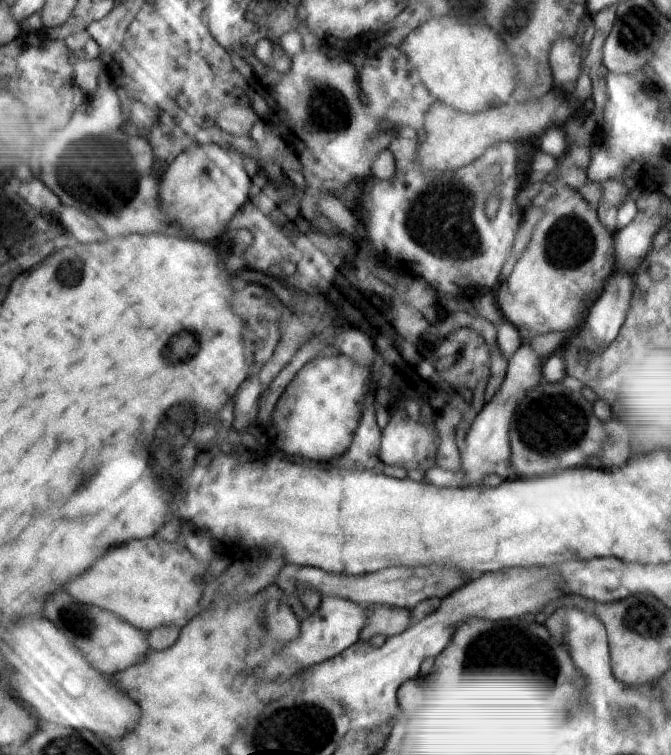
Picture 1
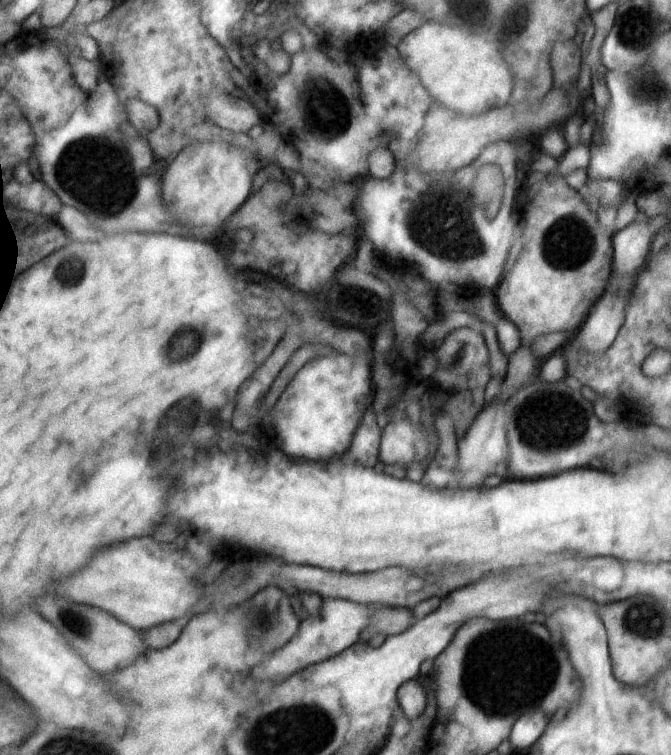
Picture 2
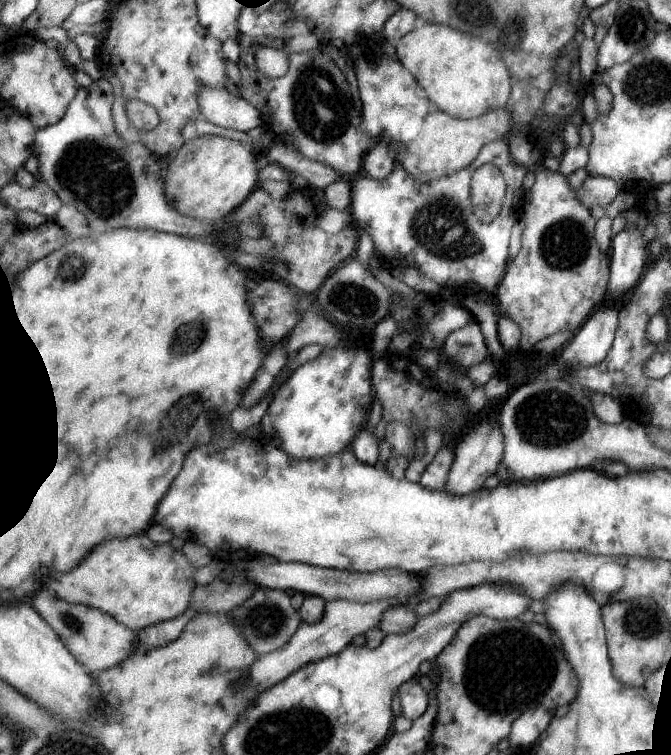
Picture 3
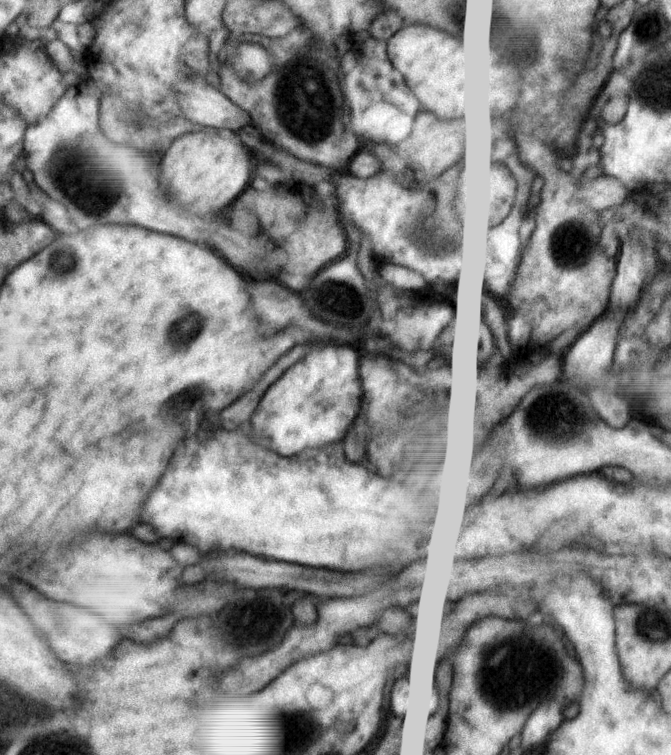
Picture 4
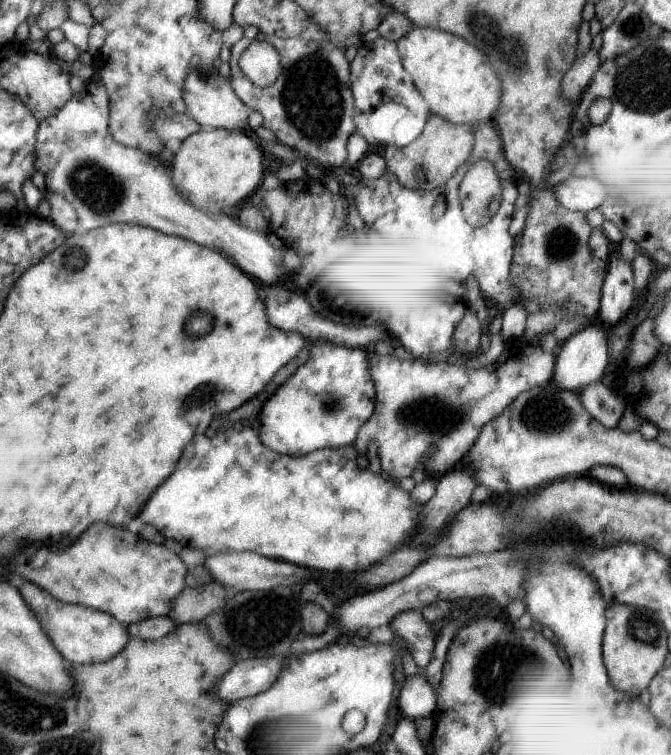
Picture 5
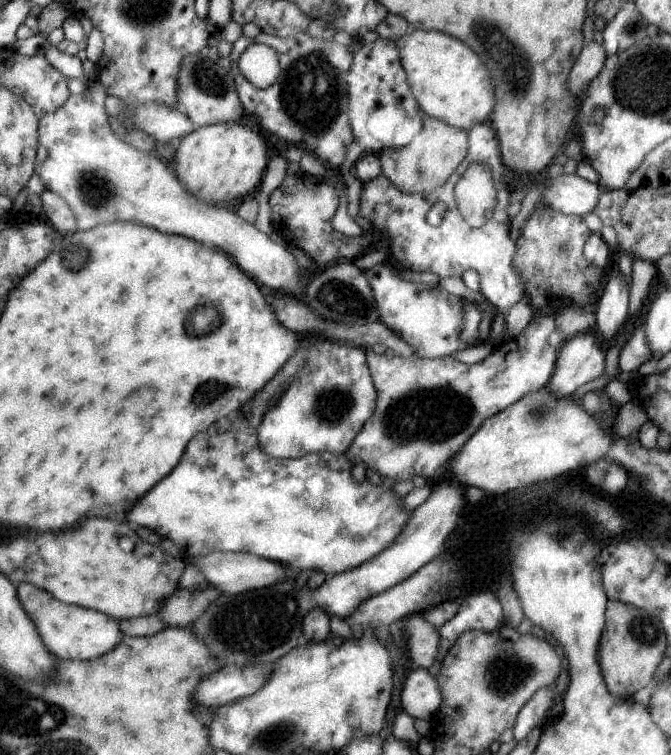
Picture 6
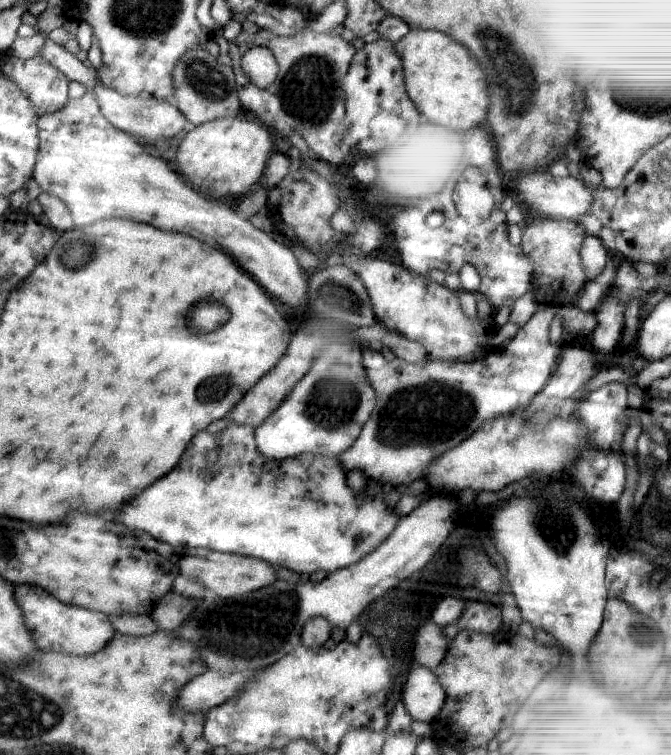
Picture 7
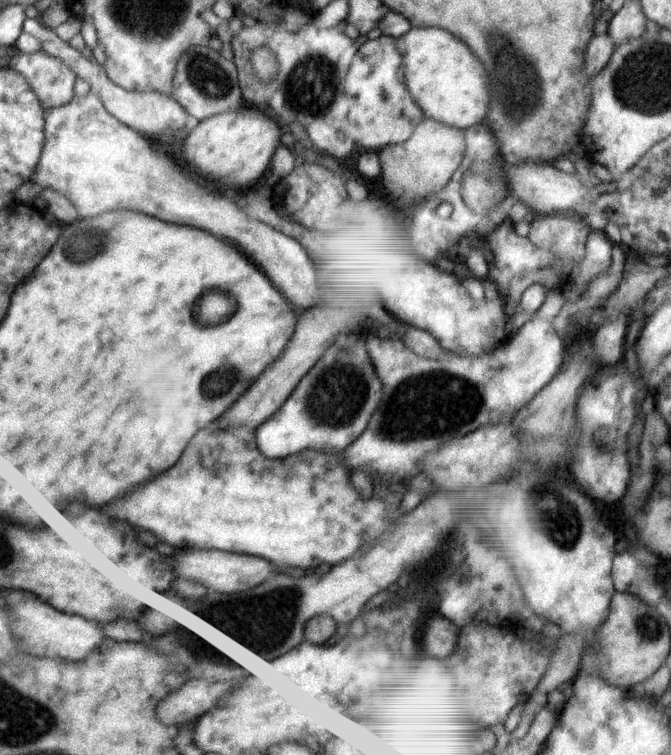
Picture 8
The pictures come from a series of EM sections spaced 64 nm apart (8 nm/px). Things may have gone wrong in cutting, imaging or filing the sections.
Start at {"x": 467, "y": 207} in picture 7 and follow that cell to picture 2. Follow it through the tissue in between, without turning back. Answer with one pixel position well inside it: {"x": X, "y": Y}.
{"x": 490, "y": 183}

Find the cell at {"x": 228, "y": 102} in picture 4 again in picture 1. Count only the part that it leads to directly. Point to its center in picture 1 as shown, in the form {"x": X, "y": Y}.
{"x": 238, "y": 120}

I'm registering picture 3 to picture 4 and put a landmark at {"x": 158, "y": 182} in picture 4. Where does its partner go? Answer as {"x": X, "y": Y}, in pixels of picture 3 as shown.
{"x": 168, "y": 183}

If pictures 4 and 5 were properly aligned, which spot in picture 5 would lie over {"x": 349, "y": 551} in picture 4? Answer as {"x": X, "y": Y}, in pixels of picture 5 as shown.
{"x": 360, "y": 552}

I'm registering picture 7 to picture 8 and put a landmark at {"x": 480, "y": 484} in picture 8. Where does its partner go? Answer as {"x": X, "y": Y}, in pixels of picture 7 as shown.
{"x": 473, "y": 492}

